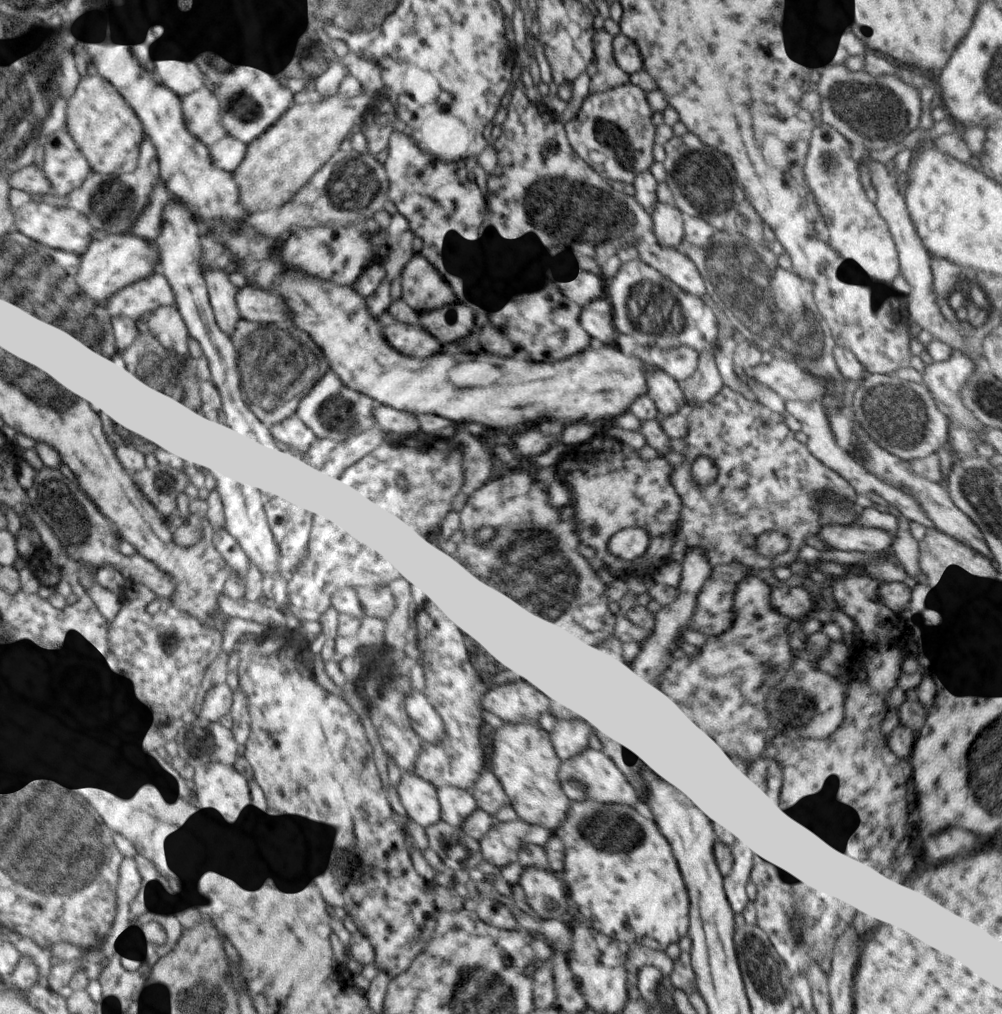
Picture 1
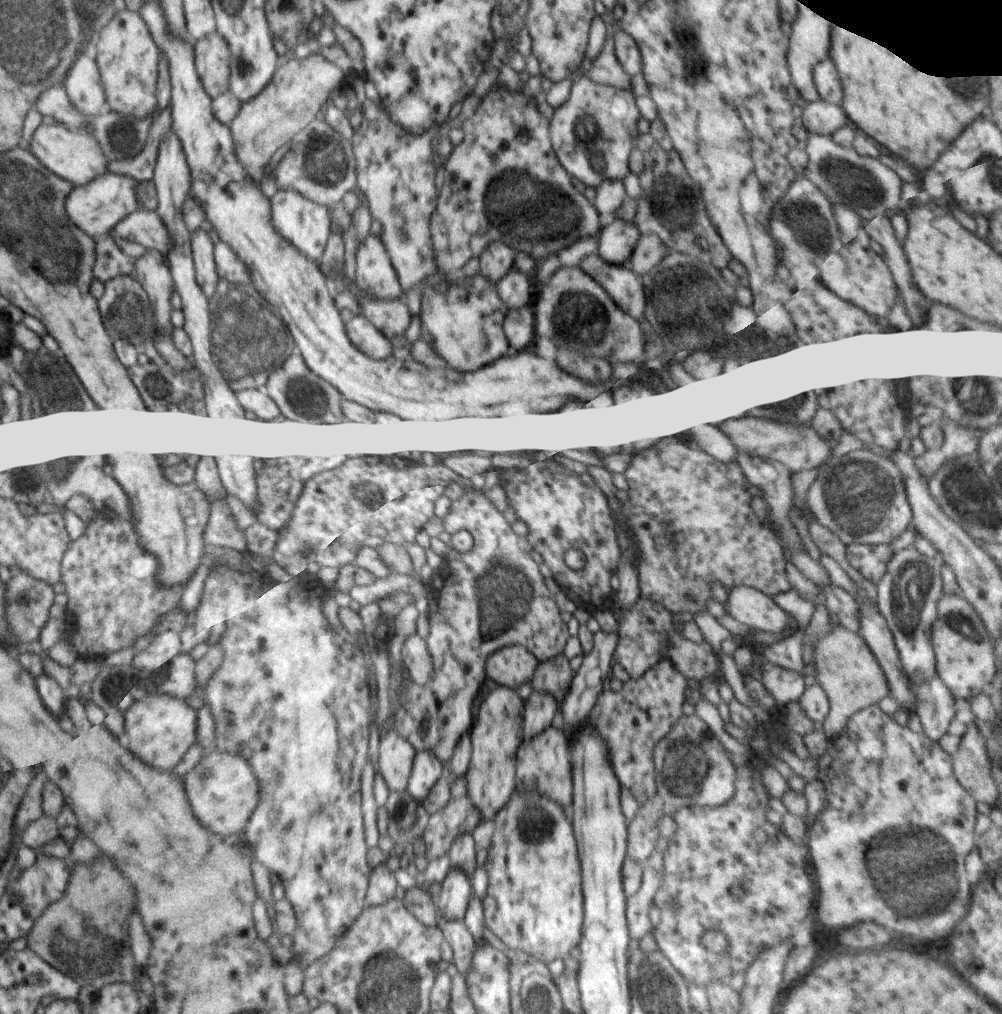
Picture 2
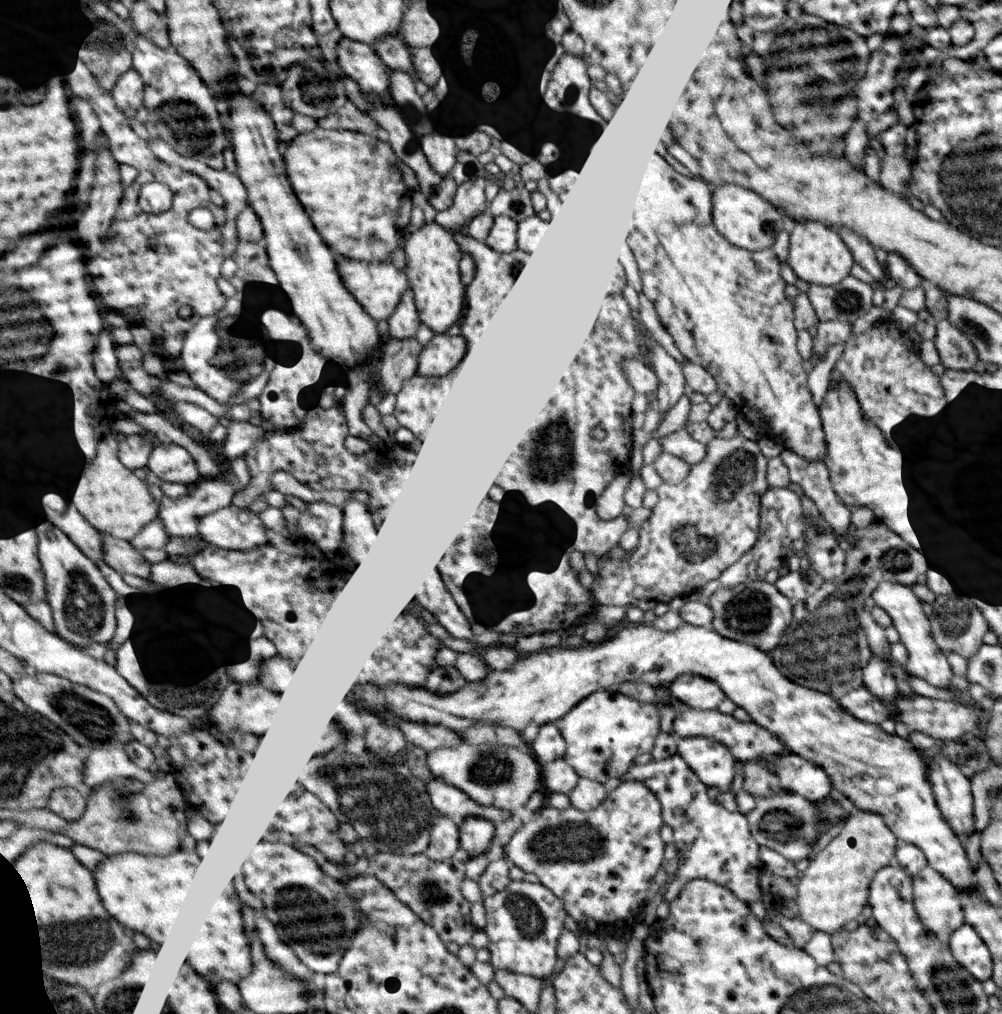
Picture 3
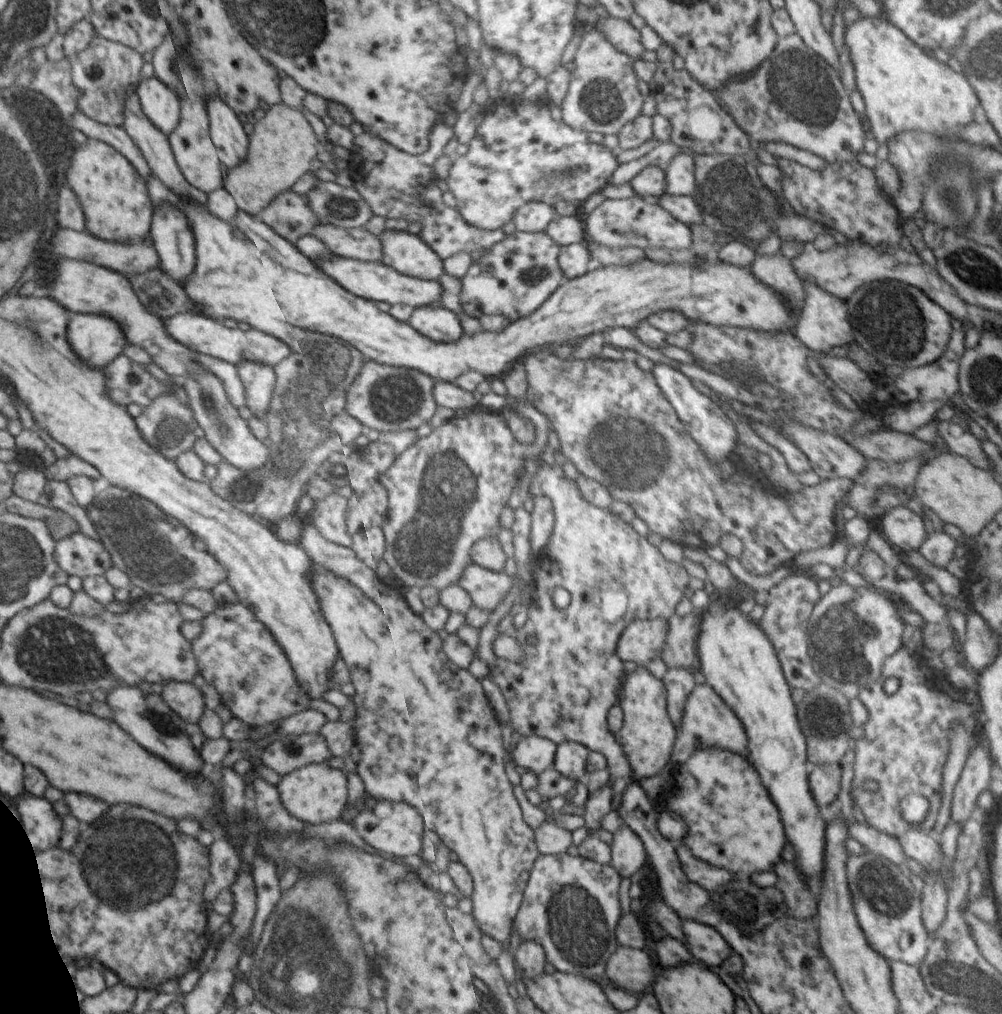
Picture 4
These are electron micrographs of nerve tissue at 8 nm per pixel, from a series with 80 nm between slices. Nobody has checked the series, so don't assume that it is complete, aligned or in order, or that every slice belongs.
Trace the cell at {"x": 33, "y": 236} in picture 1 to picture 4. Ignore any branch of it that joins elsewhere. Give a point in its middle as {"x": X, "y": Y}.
{"x": 83, "y": 288}

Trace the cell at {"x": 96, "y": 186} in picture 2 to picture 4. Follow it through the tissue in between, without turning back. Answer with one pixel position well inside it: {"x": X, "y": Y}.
{"x": 97, "y": 340}

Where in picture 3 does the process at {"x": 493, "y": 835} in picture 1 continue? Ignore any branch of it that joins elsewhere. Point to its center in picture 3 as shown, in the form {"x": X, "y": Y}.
{"x": 469, "y": 201}

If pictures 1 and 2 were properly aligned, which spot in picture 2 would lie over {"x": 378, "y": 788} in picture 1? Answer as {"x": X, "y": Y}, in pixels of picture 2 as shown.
{"x": 355, "y": 739}

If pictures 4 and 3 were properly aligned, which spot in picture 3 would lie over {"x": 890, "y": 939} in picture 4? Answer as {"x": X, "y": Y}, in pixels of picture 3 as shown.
{"x": 169, "y": 73}

